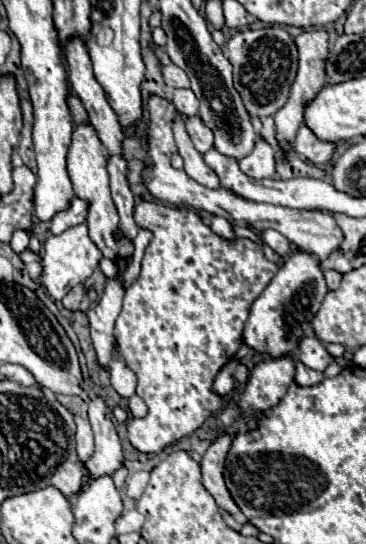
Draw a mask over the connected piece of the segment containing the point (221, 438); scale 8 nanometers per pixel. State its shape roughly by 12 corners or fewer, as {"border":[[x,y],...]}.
{"border":[[219,433],[201,461],[203,485],[235,521],[247,523],[231,499],[223,467],[231,437]]}

